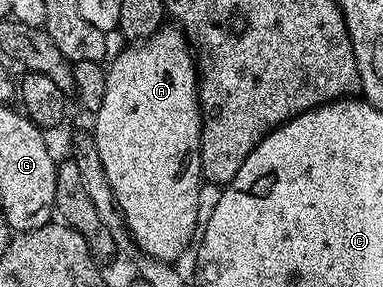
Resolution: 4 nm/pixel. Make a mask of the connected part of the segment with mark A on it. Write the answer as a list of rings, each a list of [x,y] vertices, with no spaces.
[[[175,27],[158,29],[149,39],[123,48],[127,49],[121,50],[107,69],[105,99],[101,99],[101,107],[93,114],[97,155],[131,237],[140,251],[155,261],[175,263],[186,251],[187,244],[194,237],[196,240],[201,225],[199,181],[204,180],[201,167],[203,115],[199,111],[197,62],[186,36]]]

